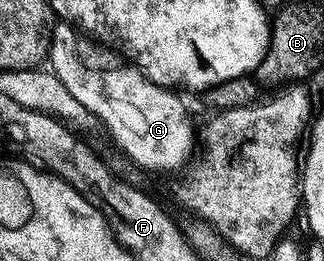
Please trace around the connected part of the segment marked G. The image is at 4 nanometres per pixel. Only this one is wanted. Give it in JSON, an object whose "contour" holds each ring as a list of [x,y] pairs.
{"contour":[[[54,22],[48,66],[67,92],[94,115],[101,127],[103,125],[109,130],[110,137],[121,146],[122,153],[131,162],[138,163],[138,168],[146,167],[149,171],[177,171],[189,158],[192,160],[193,123],[181,104],[182,96],[168,87],[155,85],[132,65],[109,67],[106,71],[85,67],[73,44],[77,35],[79,31],[74,24]]]}

